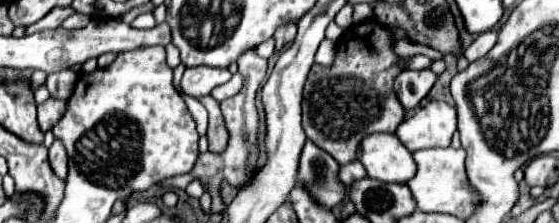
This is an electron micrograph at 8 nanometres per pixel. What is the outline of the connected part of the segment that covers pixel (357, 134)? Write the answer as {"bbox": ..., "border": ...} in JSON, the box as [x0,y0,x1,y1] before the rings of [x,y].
{"bbox":[302,19,408,165],"border":[[[376,19],[354,23],[338,39],[334,63],[328,67],[314,63],[308,73],[304,93],[302,93],[302,127],[306,131],[306,137],[316,147],[330,153],[340,165],[356,159],[356,147],[360,145],[360,139],[378,131],[394,133],[398,123],[406,115],[402,103],[396,99],[396,93],[394,93],[394,79],[398,73],[404,71],[404,65],[400,65],[400,57],[392,49],[394,43],[400,39],[408,39],[408,35],[402,29],[396,29],[384,23],[380,25],[380,21]]]}

